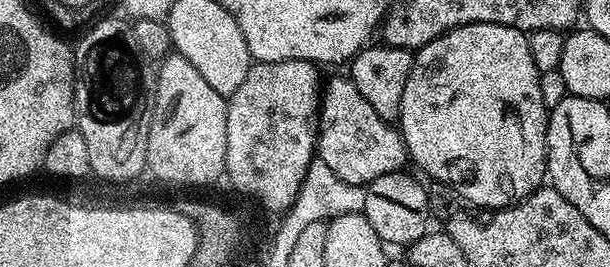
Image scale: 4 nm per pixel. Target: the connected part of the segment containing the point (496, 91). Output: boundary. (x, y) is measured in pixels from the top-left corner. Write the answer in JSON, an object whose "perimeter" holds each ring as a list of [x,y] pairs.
{"perimeter":[[[475,21],[471,25],[459,25],[424,45],[414,54],[414,59],[413,67],[409,71],[409,79],[405,83],[405,95],[401,95],[401,111],[397,128],[403,134],[408,158],[412,162],[416,161],[428,173],[428,178],[431,181],[440,181],[453,186],[457,191],[461,191],[461,195],[465,195],[465,199],[471,201],[472,206],[496,211],[525,200],[527,196],[544,184],[547,177],[547,118],[549,110],[547,104],[541,99],[540,71],[533,63],[533,55],[529,55],[529,43],[524,30],[497,23],[481,23],[480,21]]]}

